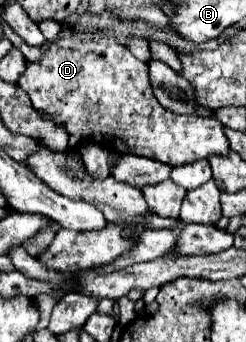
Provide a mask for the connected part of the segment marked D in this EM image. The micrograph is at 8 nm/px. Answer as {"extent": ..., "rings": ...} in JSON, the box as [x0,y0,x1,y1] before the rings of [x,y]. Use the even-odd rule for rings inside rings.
{"extent":[21,34,229,166],"rings":[[[73,34],[61,36],[51,44],[51,50],[39,62],[27,62],[27,70],[21,76],[21,88],[29,94],[33,106],[51,114],[55,122],[67,128],[69,146],[75,148],[81,140],[93,140],[101,144],[101,138],[121,154],[135,154],[145,158],[155,158],[159,162],[171,162],[173,166],[185,166],[195,160],[209,156],[227,156],[229,140],[225,136],[225,126],[217,118],[201,118],[175,114],[159,104],[153,96],[153,88],[147,76],[147,64],[137,60],[123,44],[111,36],[101,38],[77,38]]]}

